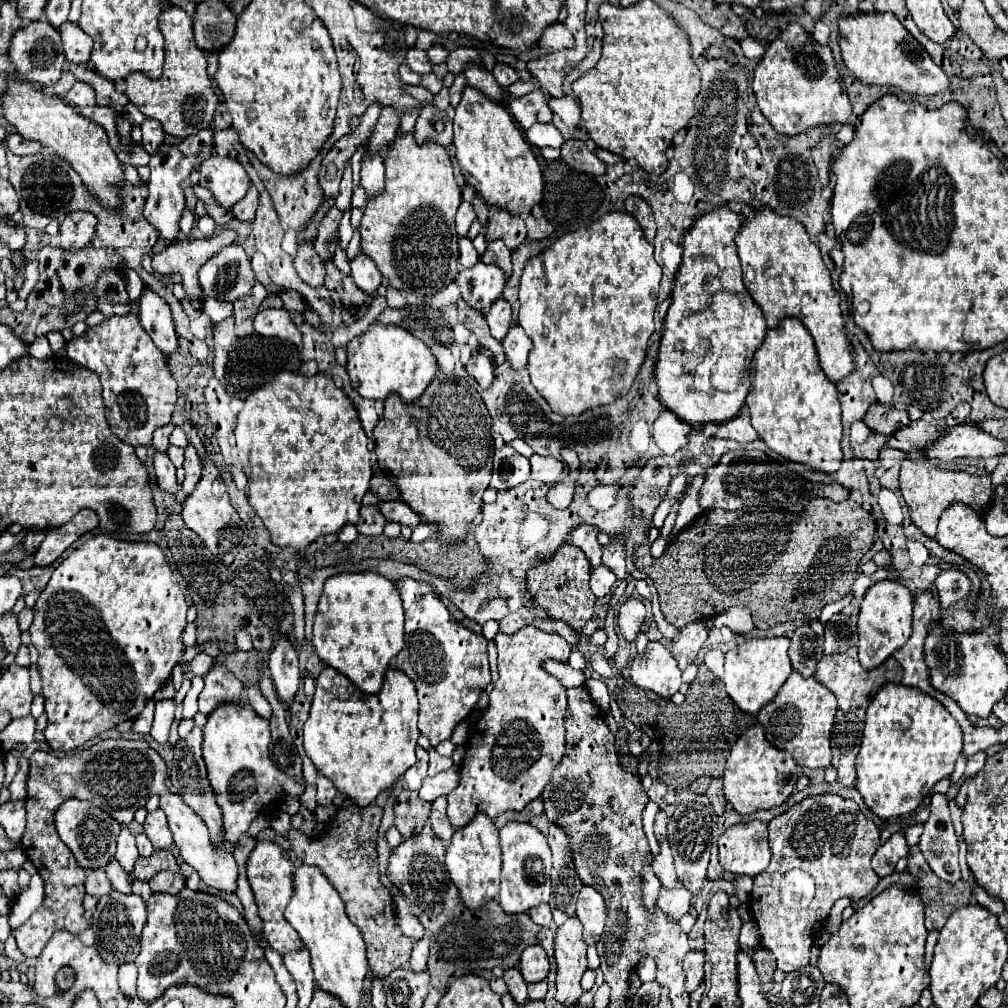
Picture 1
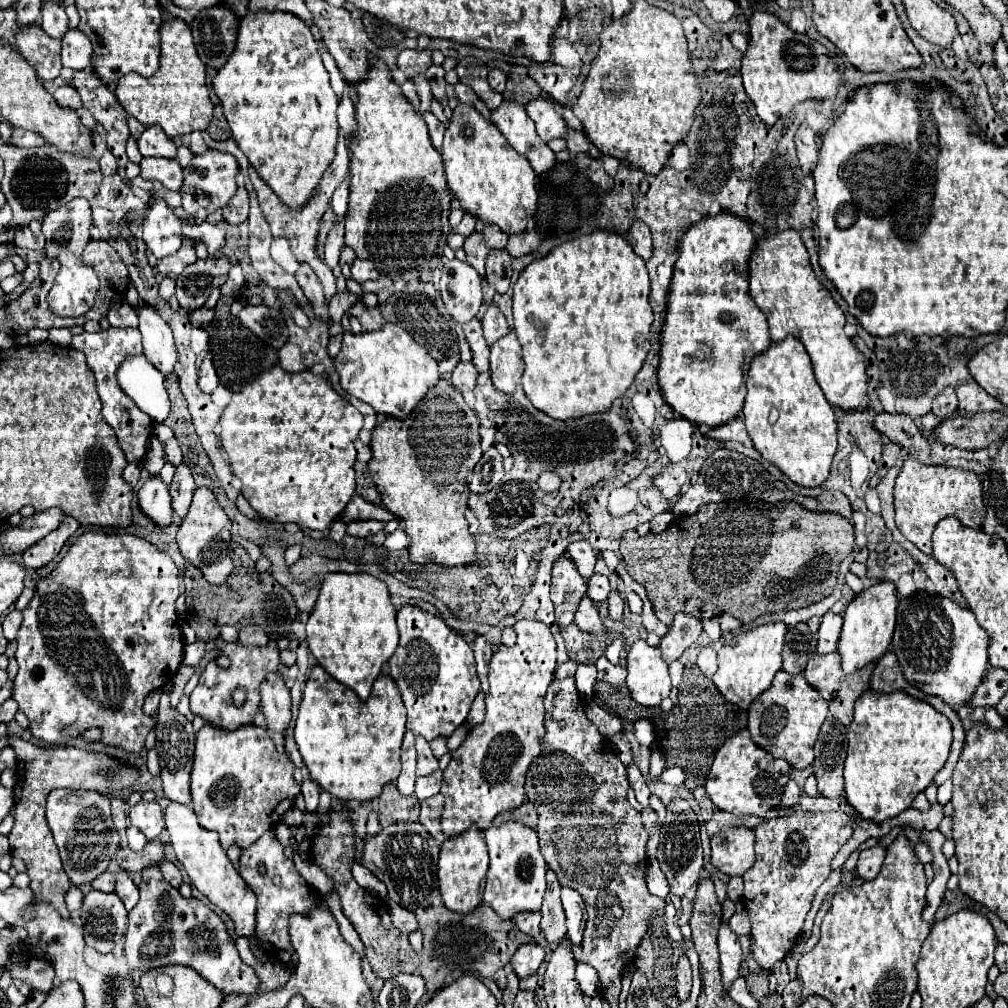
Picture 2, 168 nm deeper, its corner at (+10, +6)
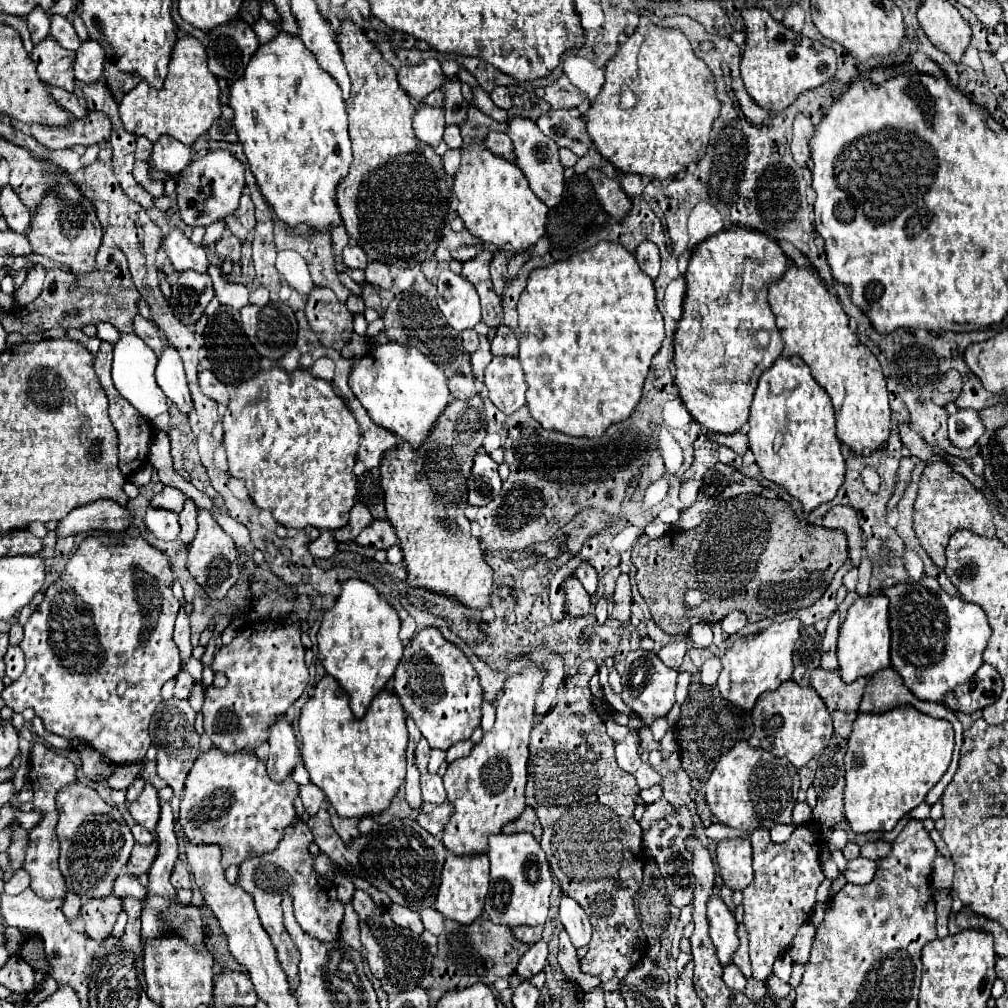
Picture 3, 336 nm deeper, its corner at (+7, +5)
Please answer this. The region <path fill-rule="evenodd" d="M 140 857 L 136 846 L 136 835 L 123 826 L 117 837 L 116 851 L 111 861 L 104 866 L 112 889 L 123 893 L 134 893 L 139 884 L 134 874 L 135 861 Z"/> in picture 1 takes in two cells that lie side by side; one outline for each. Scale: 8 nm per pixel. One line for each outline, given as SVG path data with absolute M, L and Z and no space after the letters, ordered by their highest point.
M123 826L118 834L114 857L118 864L121 864L126 875L129 875L130 883L137 886L139 882L136 880L134 867L135 861L140 855L136 846L136 835L129 831L126 826Z
M113 857L111 861L104 866L106 876L109 878L112 889L123 893L134 893L135 886L130 883L129 875L126 875L125 870L123 870L121 864Z

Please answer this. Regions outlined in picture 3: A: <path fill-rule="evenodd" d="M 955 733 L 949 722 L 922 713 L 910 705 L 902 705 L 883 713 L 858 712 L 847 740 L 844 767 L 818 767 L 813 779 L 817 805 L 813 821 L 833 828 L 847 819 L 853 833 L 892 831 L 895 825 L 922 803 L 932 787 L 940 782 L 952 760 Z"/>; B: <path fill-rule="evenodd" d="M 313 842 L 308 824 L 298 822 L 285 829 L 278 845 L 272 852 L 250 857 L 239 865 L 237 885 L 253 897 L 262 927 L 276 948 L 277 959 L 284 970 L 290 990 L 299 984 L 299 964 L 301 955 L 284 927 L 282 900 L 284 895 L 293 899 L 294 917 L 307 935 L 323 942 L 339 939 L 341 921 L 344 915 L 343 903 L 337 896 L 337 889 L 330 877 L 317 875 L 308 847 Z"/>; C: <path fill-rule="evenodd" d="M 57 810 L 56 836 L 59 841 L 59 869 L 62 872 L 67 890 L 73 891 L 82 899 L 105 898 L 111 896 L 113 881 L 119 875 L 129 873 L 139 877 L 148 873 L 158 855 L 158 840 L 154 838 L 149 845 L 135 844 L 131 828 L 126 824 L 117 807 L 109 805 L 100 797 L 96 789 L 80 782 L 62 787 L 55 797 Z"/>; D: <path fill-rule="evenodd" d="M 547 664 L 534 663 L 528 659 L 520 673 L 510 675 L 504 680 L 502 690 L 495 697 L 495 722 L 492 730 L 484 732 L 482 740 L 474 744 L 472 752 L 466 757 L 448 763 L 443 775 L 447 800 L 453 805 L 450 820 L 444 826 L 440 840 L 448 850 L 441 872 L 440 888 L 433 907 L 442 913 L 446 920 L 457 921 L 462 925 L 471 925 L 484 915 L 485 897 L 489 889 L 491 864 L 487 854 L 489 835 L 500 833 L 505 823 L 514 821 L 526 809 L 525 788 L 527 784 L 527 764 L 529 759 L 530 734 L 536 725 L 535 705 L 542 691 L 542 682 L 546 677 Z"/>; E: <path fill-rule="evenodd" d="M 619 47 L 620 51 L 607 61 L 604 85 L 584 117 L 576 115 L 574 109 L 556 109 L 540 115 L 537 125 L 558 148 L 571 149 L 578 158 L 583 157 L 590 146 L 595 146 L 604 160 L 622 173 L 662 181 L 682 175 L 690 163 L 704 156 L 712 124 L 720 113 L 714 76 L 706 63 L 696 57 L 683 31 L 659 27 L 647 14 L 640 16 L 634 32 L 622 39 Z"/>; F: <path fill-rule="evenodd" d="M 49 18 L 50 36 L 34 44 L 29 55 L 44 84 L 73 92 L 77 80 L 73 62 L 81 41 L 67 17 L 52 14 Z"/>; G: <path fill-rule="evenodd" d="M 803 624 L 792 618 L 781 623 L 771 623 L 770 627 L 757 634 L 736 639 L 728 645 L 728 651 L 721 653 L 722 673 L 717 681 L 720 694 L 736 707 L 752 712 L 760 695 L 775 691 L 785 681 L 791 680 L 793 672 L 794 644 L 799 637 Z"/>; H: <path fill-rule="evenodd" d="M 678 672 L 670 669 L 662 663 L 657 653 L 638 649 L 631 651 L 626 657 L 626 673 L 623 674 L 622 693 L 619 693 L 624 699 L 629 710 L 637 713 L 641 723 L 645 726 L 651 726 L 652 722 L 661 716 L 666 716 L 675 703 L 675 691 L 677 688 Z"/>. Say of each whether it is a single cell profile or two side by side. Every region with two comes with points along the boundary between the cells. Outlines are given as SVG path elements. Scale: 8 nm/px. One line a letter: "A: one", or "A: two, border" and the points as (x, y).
A: two, border (844, 767), (843, 811), (845, 817)
B: one
C: two, border (134, 843), (125, 863), (125, 871)
D: two, border (448, 852), (461, 855), (486, 852)
E: two, border (584, 116), (587, 135), (593, 145)
F: two, border (50, 36), (65, 48), (75, 51)
G: one
H: one

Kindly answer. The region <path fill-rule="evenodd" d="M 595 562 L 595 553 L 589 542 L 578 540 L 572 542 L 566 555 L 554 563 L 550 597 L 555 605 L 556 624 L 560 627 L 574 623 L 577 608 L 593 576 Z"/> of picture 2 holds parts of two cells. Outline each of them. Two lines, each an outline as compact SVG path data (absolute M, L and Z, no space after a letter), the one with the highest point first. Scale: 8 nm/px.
M585 540L572 542L568 546L566 555L574 562L576 570L584 580L589 581L595 569L595 553L592 546Z
M568 555L558 558L554 564L550 597L555 605L556 624L566 627L574 623L577 608L588 589L588 581L581 577Z

